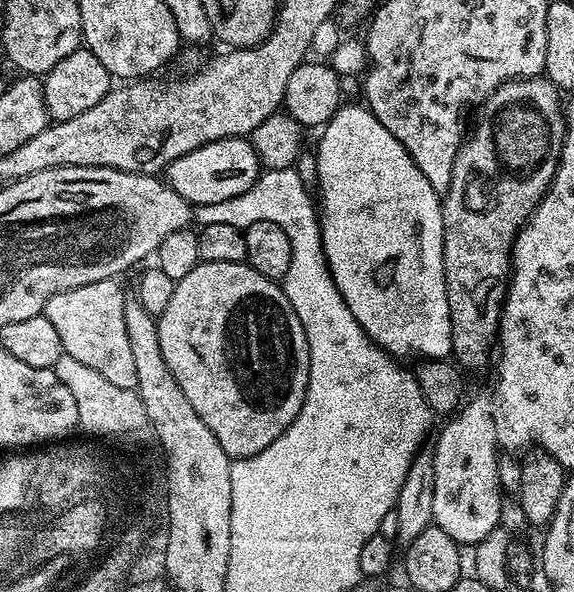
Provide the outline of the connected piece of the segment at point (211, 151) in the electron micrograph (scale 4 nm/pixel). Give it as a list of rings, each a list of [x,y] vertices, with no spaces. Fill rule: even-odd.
[[[246,137],[237,139],[217,139],[200,149],[192,149],[182,157],[176,157],[164,172],[165,182],[184,201],[191,205],[203,203],[219,203],[228,201],[232,197],[240,197],[258,180],[260,162],[256,149],[251,140]]]

